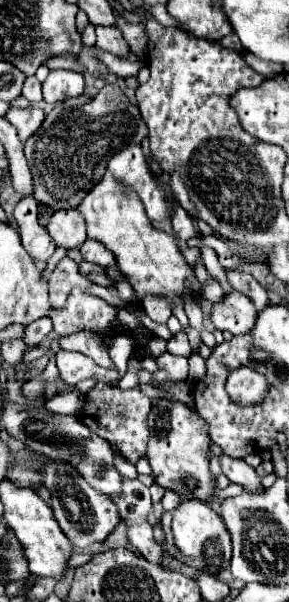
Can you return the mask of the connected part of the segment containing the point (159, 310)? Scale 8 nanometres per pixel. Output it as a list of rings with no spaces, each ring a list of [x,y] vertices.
[[[148,295],[142,299],[142,307],[146,309],[146,315],[152,319],[152,321],[158,321],[158,323],[166,323],[166,319],[172,315],[172,309],[170,305],[166,303],[166,299],[160,299],[156,295]]]

